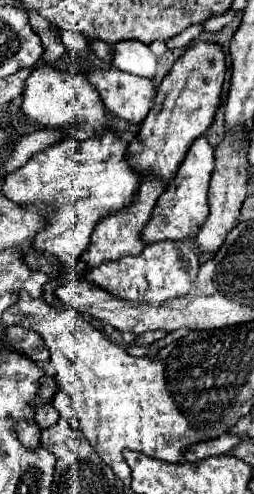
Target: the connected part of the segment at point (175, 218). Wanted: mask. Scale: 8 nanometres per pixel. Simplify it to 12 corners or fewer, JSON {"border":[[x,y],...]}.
{"border":[[190,146],[142,230],[146,244],[184,240],[208,218],[214,148]]}

